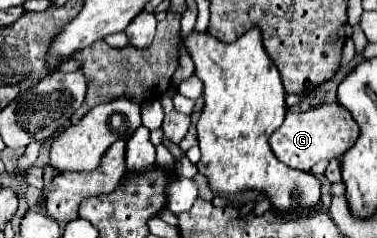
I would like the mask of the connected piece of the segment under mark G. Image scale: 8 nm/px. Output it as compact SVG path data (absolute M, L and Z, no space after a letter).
M335 102L311 108L307 112L287 112L285 122L271 134L269 144L283 164L309 172L319 160L339 158L355 144L357 136L357 122L345 108L341 110L341 106Z

